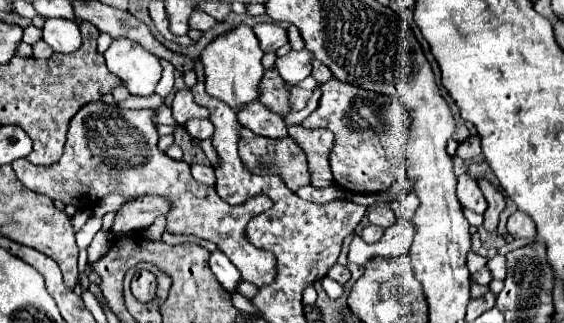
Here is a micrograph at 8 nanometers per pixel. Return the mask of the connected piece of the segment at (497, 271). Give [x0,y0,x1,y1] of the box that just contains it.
[487,256,505,280]

